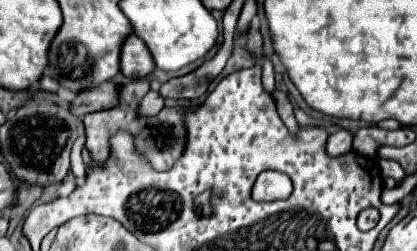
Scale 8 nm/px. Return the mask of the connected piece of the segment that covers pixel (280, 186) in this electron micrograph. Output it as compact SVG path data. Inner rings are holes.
M261 172L255 186L253 186L253 200L257 202L271 202L283 200L293 192L293 184L287 174L281 172Z

